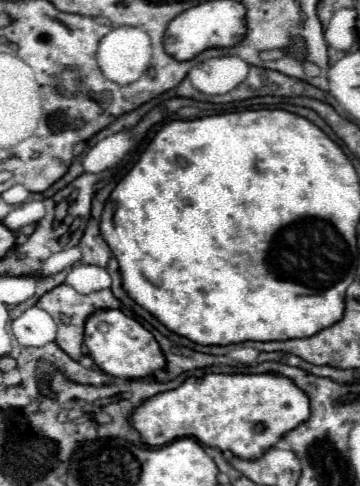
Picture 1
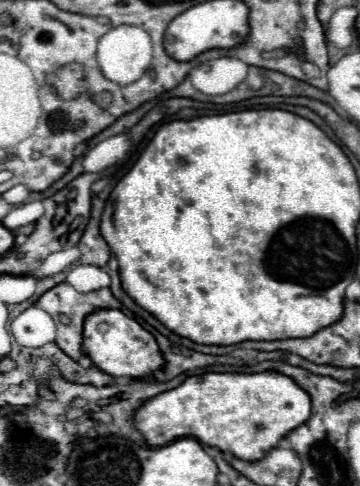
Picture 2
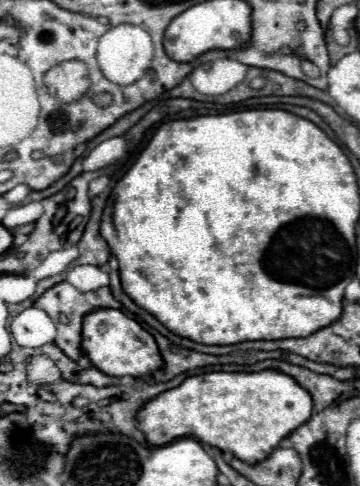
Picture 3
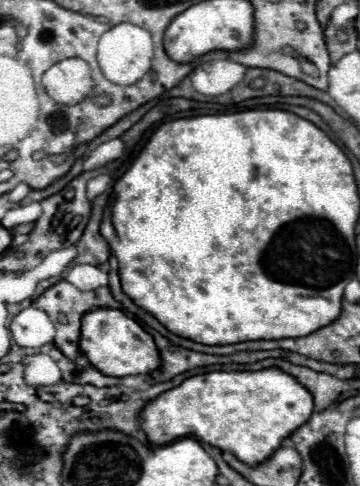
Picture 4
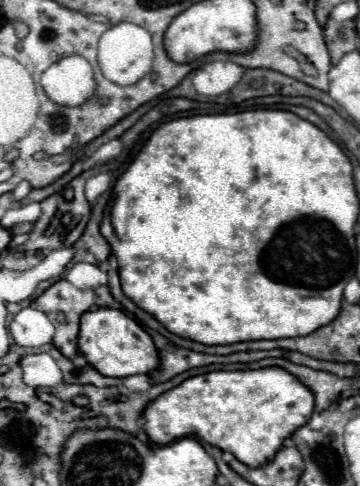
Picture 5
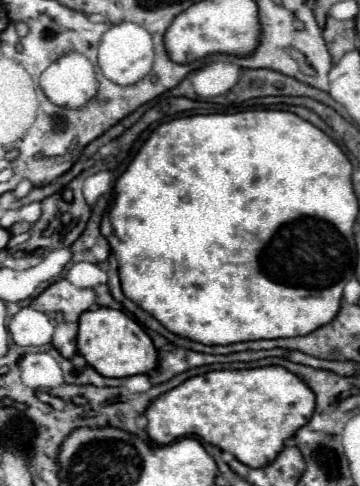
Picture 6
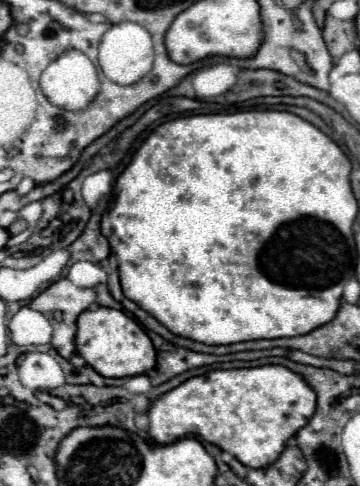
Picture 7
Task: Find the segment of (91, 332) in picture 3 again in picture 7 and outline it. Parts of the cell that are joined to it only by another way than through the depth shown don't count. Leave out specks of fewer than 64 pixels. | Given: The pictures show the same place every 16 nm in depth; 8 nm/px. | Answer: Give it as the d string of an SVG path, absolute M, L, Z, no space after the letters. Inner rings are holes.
M90 308L78 316L76 350L88 366L106 378L146 374L156 368L156 350L148 334L130 316L114 308Z

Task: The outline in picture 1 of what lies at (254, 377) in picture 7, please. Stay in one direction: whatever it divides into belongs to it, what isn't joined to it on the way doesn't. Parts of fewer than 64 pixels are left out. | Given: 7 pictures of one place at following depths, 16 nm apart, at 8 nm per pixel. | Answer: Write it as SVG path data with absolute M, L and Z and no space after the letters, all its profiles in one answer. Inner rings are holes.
M204 374L202 378L188 378L176 390L160 392L148 400L144 400L132 412L132 428L140 434L142 442L148 446L164 446L176 438L196 438L204 446L214 446L220 450L230 450L232 454L252 460L262 456L268 448L272 448L286 432L302 424L310 416L308 396L296 388L296 384L278 374ZM264 422L266 430L256 434L252 424Z

